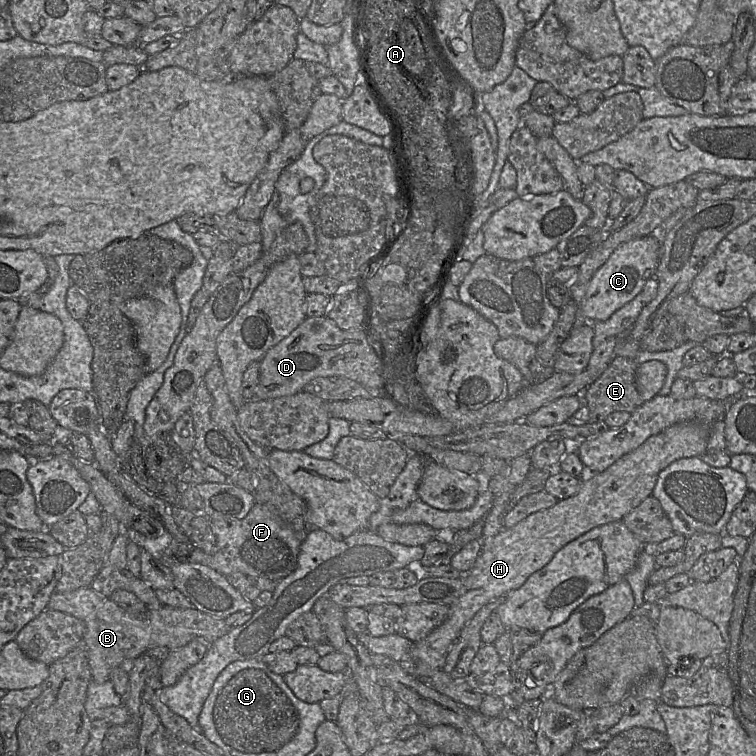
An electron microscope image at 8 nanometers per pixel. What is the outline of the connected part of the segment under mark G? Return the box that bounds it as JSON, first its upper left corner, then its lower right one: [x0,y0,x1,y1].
[208,668,309,753]

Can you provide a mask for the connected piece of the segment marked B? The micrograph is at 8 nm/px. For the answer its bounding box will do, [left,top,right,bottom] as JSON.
[48,587,231,683]

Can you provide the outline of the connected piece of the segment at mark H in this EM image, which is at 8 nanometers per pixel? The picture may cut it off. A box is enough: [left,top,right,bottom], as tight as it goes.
[411,422,710,678]

